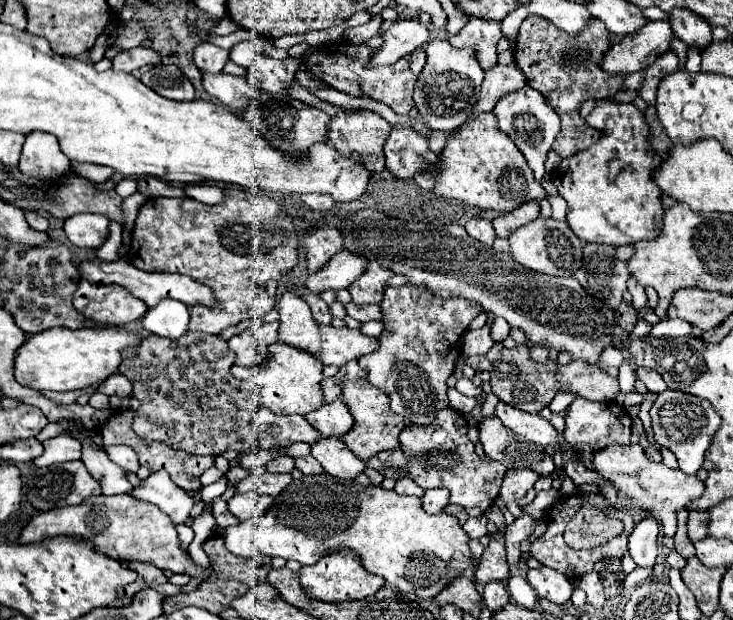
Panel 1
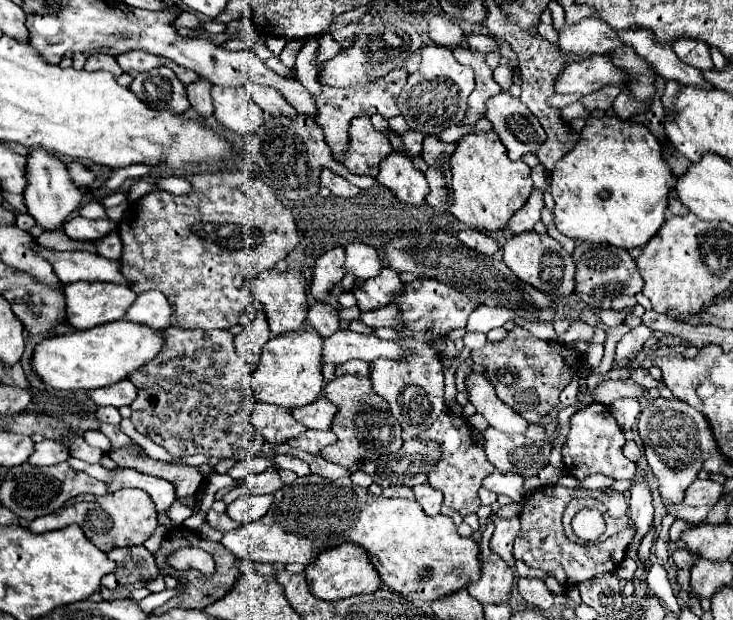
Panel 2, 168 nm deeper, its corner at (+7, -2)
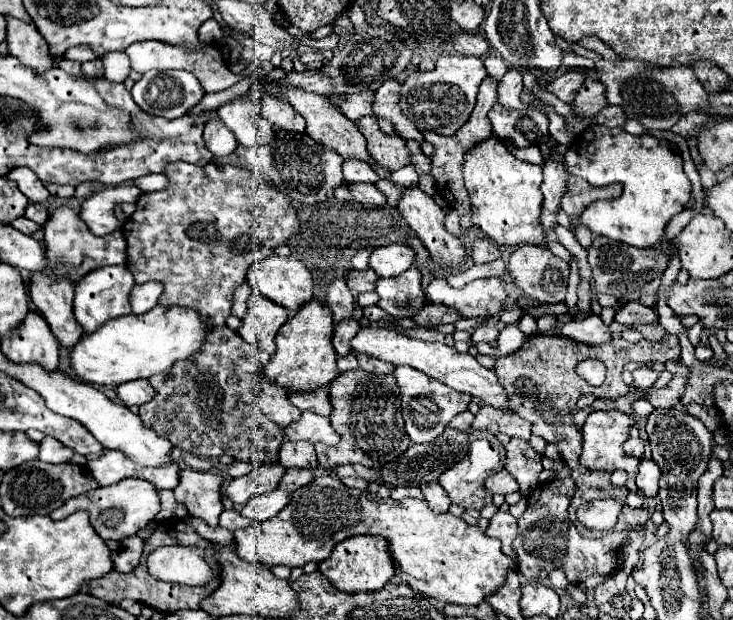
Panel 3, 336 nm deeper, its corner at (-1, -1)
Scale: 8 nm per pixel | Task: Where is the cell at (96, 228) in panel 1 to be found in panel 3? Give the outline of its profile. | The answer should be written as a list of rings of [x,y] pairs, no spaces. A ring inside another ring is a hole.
[[[133,185],[108,187],[93,192],[83,200],[79,218],[95,236],[111,234],[121,226],[119,220],[115,218],[115,206],[127,201],[135,203],[141,194],[141,190]]]

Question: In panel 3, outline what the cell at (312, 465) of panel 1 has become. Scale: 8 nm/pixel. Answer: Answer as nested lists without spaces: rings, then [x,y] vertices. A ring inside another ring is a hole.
[[[285,442],[279,452],[279,462],[285,468],[317,468],[317,456],[311,442]]]

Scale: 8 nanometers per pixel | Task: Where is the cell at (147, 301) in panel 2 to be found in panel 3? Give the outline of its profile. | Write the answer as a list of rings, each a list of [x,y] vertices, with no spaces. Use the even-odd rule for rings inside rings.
[[[155,280],[135,284],[129,294],[129,304],[131,304],[133,314],[145,314],[147,310],[151,310],[157,304],[161,292],[163,292],[163,286],[161,282],[155,282]]]

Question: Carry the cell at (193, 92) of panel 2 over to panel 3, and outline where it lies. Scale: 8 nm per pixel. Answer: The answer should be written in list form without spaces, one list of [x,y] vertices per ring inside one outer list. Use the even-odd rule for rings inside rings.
[[[211,118],[207,122],[203,136],[205,136],[205,144],[213,152],[213,156],[219,156],[219,158],[229,156],[237,148],[237,140],[233,138],[231,130],[219,118]]]

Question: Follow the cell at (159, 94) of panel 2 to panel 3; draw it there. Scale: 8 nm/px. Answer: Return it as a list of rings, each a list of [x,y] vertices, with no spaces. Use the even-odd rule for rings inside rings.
[[[165,70],[165,72],[145,72],[141,76],[141,80],[135,82],[133,90],[133,100],[137,102],[137,106],[153,116],[163,116],[163,118],[179,118],[185,116],[195,104],[199,104],[199,100],[203,98],[205,90],[201,88],[199,80],[183,70]]]

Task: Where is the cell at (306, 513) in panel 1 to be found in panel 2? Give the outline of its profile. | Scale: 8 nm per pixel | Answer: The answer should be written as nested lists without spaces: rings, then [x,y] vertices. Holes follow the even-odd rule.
[[[313,473],[281,487],[273,497],[271,509],[259,521],[223,535],[221,545],[235,557],[257,563],[309,565],[325,549],[351,541],[369,553],[375,571],[391,591],[419,601],[439,599],[479,577],[479,545],[459,537],[449,517],[425,515],[413,499],[375,497],[353,485],[349,477],[329,481]]]

